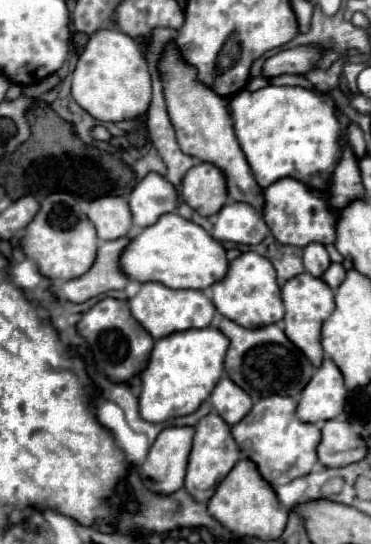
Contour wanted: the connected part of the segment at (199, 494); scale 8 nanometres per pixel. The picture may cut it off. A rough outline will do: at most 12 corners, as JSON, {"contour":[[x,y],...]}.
{"contour":[[217,414],[195,426],[185,490],[207,502],[239,462]]}

